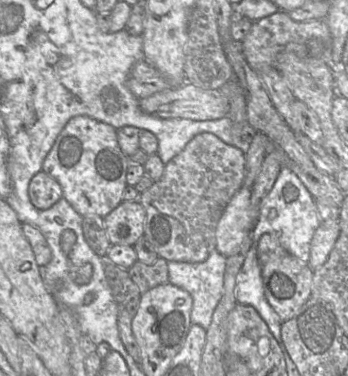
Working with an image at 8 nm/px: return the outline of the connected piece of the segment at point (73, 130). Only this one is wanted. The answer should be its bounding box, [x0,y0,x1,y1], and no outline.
[42,116,128,217]

